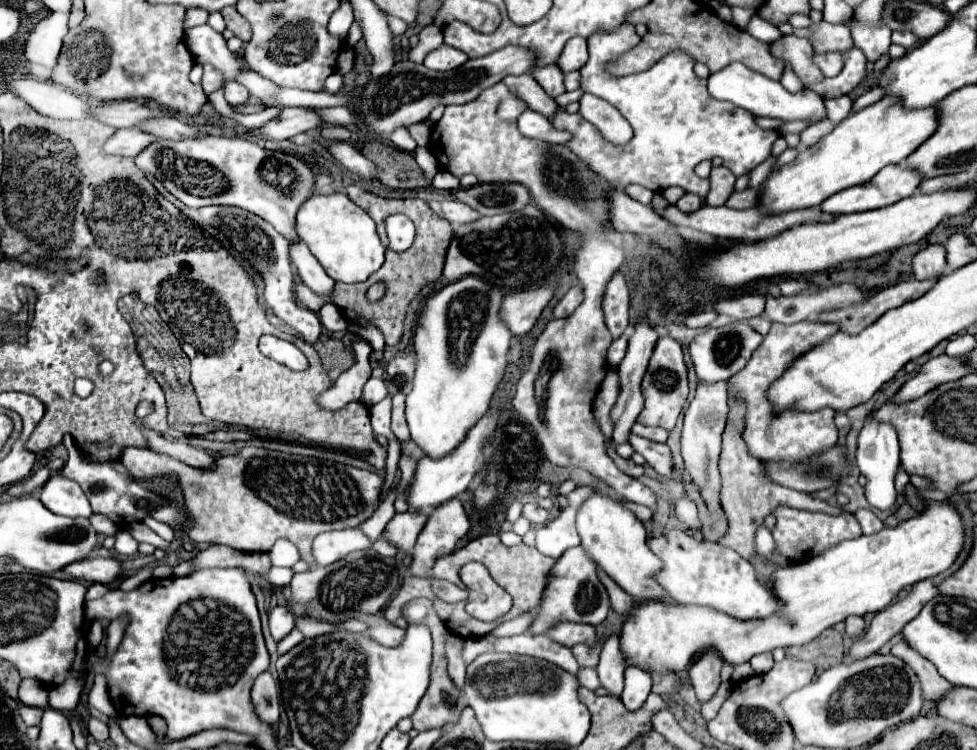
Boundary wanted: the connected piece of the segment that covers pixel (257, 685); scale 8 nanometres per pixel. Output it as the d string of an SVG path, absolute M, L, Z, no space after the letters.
M268 671L258 675L258 679L254 681L252 703L254 703L256 715L262 723L266 723L266 725L278 723L278 713L280 713L278 687L276 687L276 681L272 679L272 675Z

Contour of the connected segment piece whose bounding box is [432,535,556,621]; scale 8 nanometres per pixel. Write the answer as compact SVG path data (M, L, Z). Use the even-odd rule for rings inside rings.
M482 535L474 541L470 541L466 547L450 553L450 555L444 555L436 561L434 569L432 569L432 575L436 579L446 579L446 581L452 581L454 585L458 585L460 589L462 583L460 583L460 577L458 577L458 571L462 565L470 563L470 561L478 561L478 563L484 563L488 567L488 571L492 571L492 579L496 583L500 583L500 587L504 587L512 599L514 599L514 607L510 609L510 613L504 617L506 621L508 619L514 619L518 617L520 613L524 613L526 609L530 609L532 605L538 605L542 593L544 593L544 587L546 587L546 581L548 581L548 575L550 575L550 569L554 567L556 559L552 557L546 557L542 555L538 549L534 547L528 547L524 543L516 545L516 547L506 547L498 535Z

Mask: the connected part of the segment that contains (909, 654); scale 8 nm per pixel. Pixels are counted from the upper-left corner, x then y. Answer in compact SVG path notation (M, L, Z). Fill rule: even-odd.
M900 641L900 643L896 643L892 647L892 655L904 659L916 671L916 675L918 675L918 679L922 683L922 691L924 691L926 705L938 703L954 687L944 677L938 675L936 667L928 659L920 657L920 653L916 653L914 649L910 649L904 641Z

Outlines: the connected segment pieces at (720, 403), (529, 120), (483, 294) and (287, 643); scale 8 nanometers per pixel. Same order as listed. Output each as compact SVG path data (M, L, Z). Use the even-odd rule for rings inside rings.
M698 381L696 395L684 415L684 429L682 429L682 457L684 457L684 467L690 479L702 487L702 495L706 497L706 503L710 505L708 511L712 513L712 519L716 523L714 529L702 527L706 539L718 541L724 537L728 531L728 521L722 515L722 509L718 507L718 493L720 493L720 473L718 473L718 457L720 457L720 443L722 443L722 433L726 427L726 417L728 417L728 395L726 395L726 383L704 383Z
M526 109L520 115L518 129L524 131L526 137L542 139L546 143L566 143L572 137L572 133L568 133L568 131L556 131L554 125L546 117L542 117L540 113L536 113L532 109Z
M462 277L448 283L444 289L428 297L414 331L416 377L410 395L406 397L406 421L412 441L432 459L448 455L466 437L468 429L490 407L496 385L508 365L508 349L512 333L500 319L502 291L486 285L480 277Z
M294 629L292 633L288 633L280 643L278 643L278 655L284 655L284 653L288 653L292 647L296 647L300 641L304 639L304 635L298 631L298 629Z

